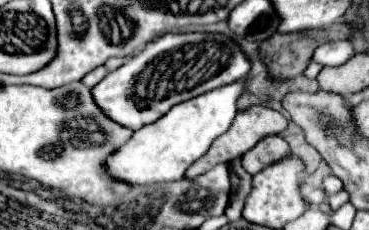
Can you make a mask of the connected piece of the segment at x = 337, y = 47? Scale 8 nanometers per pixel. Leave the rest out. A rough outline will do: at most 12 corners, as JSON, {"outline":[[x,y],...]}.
{"outline":[[347,40],[327,42],[313,52],[321,66],[341,66],[353,56]]}

